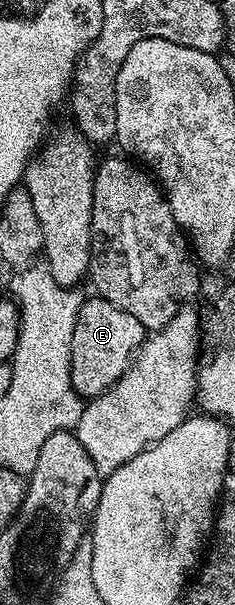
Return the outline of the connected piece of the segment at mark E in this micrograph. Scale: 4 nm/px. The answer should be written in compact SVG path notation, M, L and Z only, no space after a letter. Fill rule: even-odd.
M96 295L82 300L75 319L75 335L71 335L71 381L83 399L103 395L127 371L133 354L140 349L147 331L135 315L127 315L115 303Z

